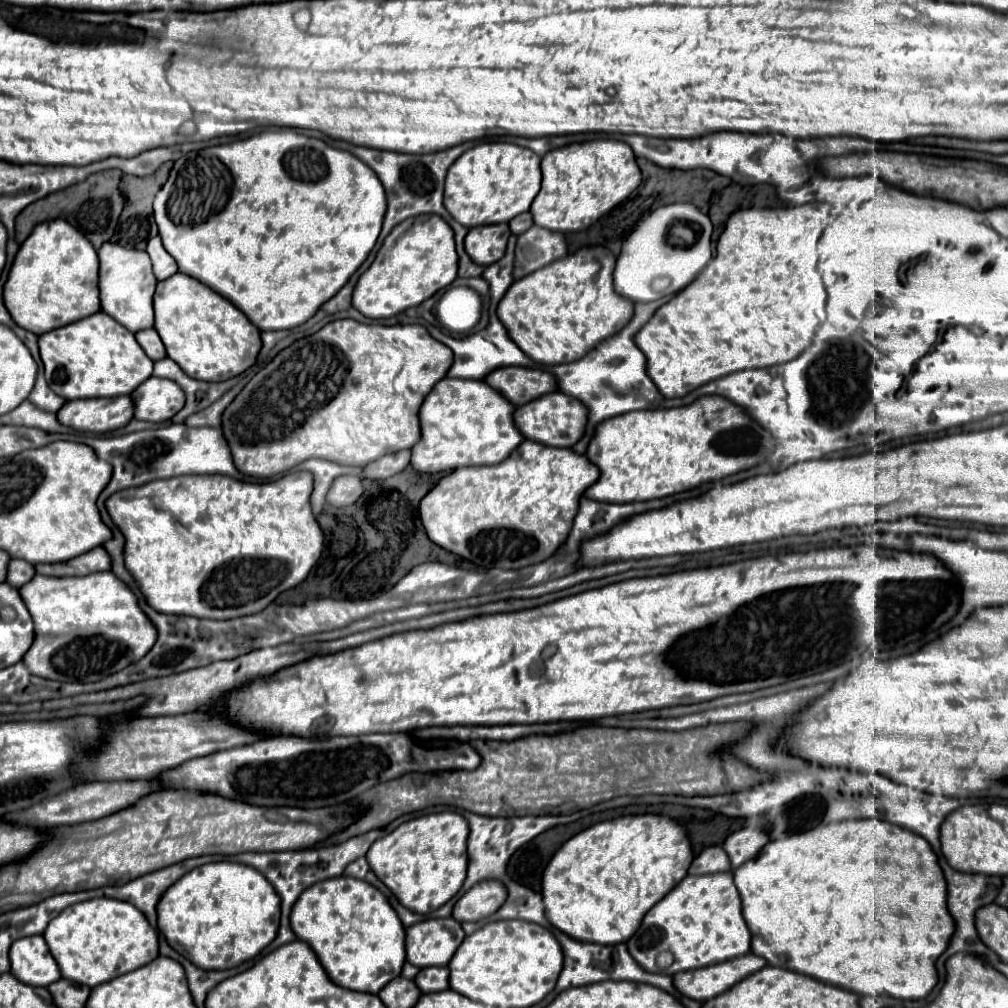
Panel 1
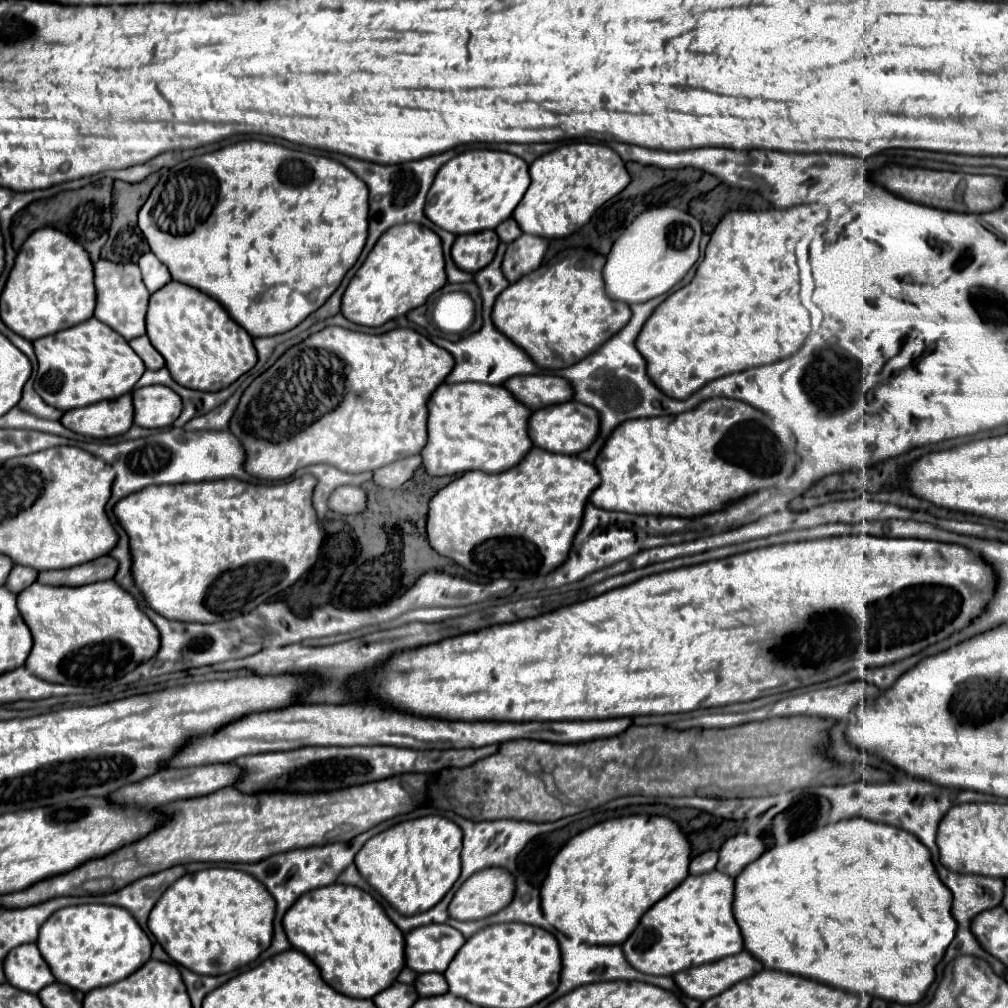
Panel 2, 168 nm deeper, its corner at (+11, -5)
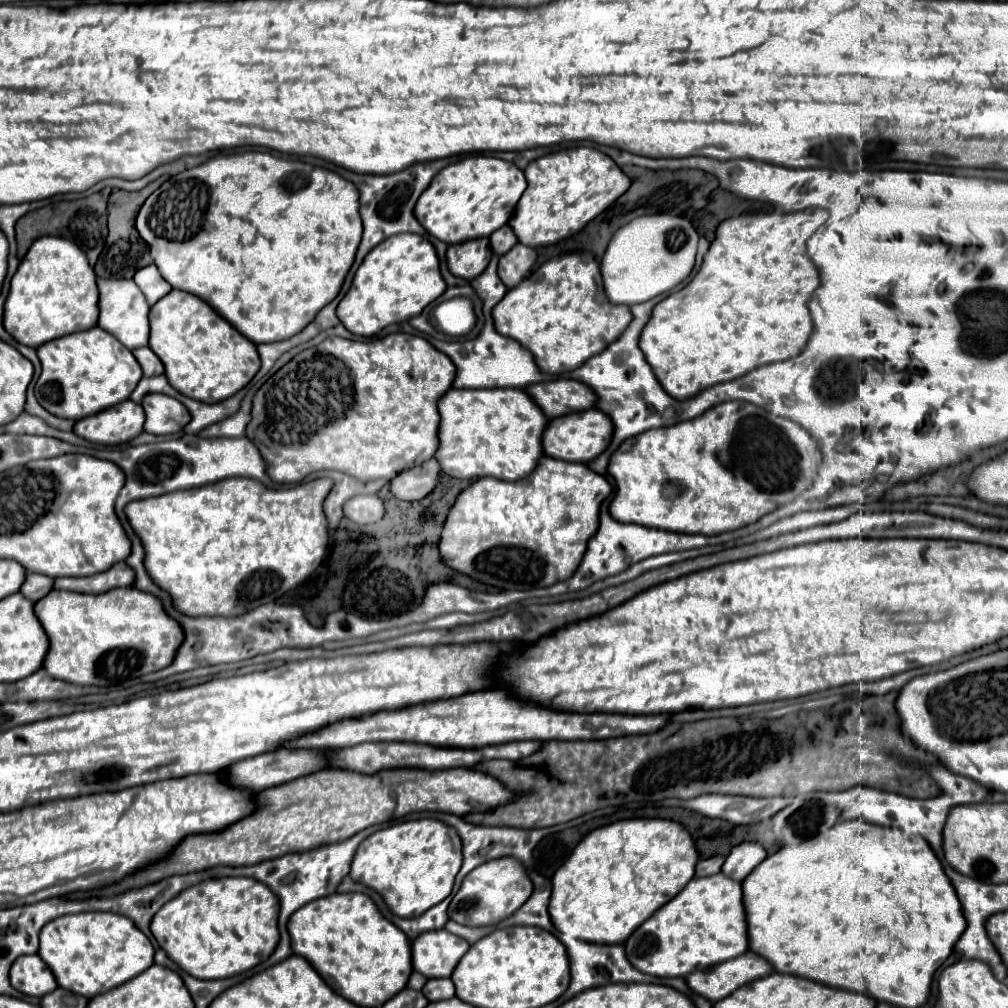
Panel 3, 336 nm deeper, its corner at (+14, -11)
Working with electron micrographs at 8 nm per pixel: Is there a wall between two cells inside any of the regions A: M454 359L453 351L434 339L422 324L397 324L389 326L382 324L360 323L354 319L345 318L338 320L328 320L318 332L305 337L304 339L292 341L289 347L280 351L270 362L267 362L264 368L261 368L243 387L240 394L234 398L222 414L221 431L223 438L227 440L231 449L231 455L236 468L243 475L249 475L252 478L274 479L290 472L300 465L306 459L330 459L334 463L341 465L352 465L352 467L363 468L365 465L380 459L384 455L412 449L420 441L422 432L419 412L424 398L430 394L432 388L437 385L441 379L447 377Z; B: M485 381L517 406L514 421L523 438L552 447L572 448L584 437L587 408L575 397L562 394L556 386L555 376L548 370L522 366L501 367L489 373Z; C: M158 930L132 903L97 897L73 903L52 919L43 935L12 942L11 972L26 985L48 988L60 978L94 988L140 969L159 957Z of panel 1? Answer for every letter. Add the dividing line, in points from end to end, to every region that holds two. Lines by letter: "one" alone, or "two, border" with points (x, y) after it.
A: one
B: two, border (558, 390), (542, 394), (517, 407)
C: two, border (43, 935), (49, 953), (57, 964), (62, 977)

